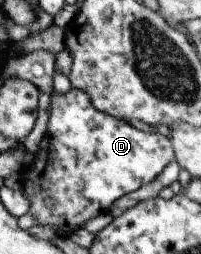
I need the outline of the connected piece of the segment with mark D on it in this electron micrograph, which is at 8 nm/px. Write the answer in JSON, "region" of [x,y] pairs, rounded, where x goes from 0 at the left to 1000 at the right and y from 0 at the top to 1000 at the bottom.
{"region":[[[363,335],[323,370],[259,370],[249,413],[229,528],[189,594],[159,606],[164,626],[109,701],[109,748],[149,783],[144,839],[179,854],[179,886],[269,894],[299,933],[333,937],[368,921],[438,866],[537,839],[587,780],[766,717],[816,661],[881,622],[856,551],[776,520],[706,520],[627,469],[493,437],[448,370]]]}

